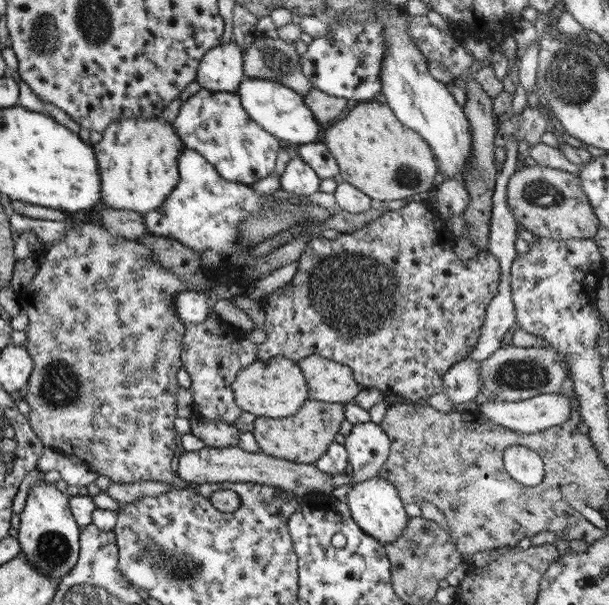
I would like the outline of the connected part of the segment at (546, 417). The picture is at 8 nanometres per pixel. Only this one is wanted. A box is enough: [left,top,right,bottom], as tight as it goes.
[475,393,570,433]

